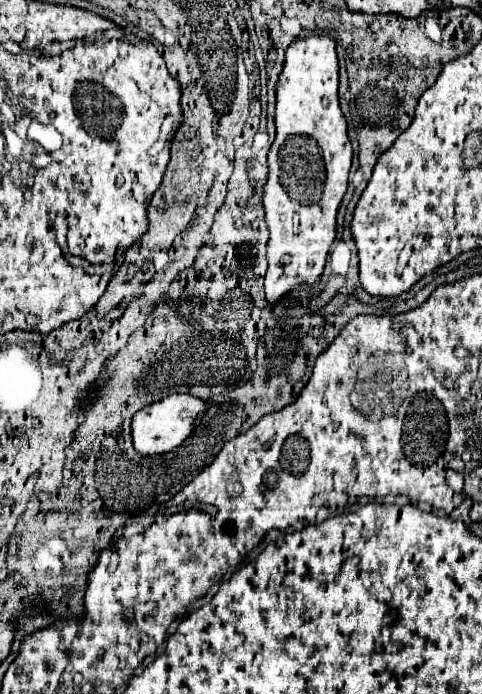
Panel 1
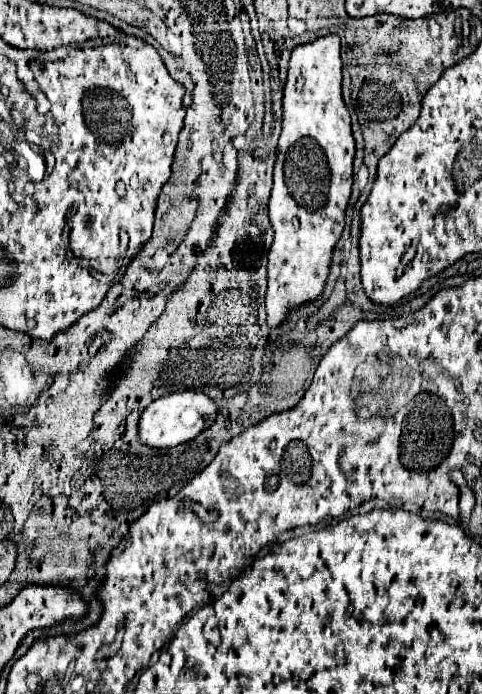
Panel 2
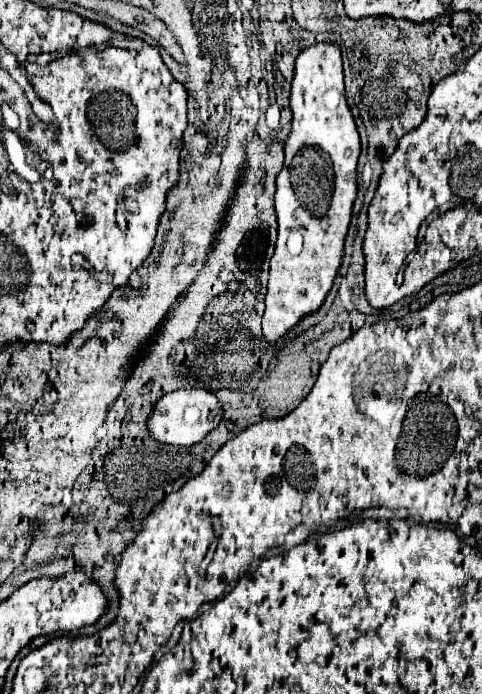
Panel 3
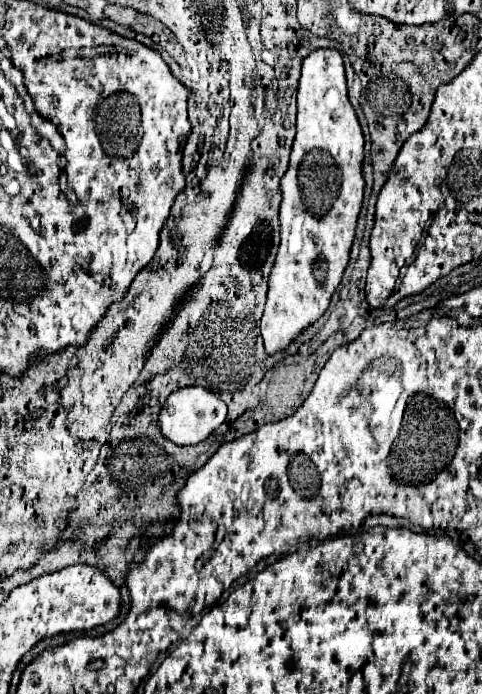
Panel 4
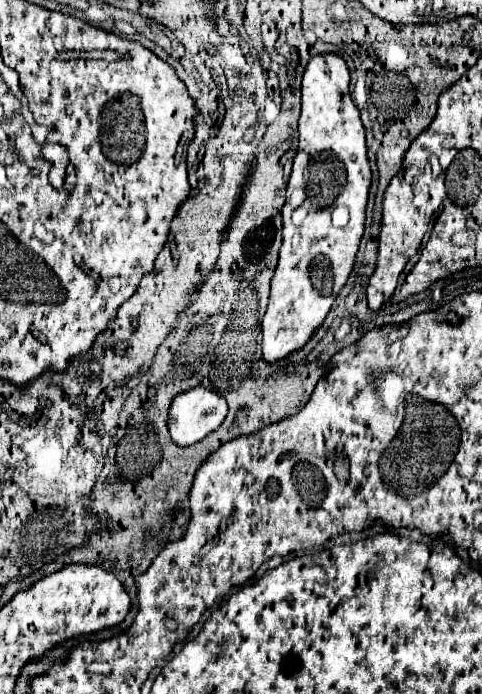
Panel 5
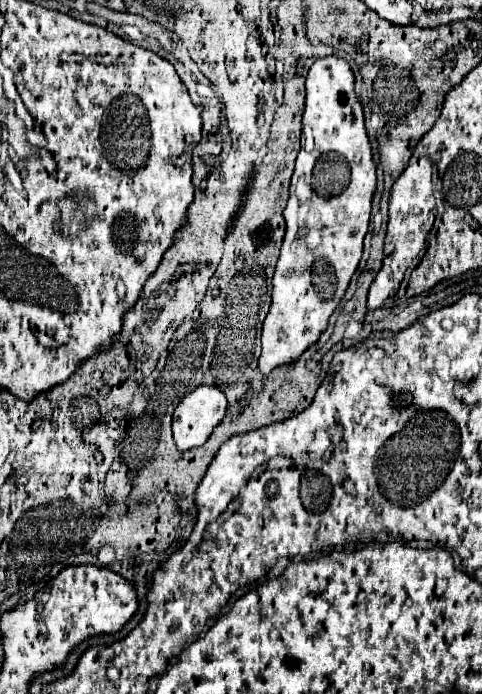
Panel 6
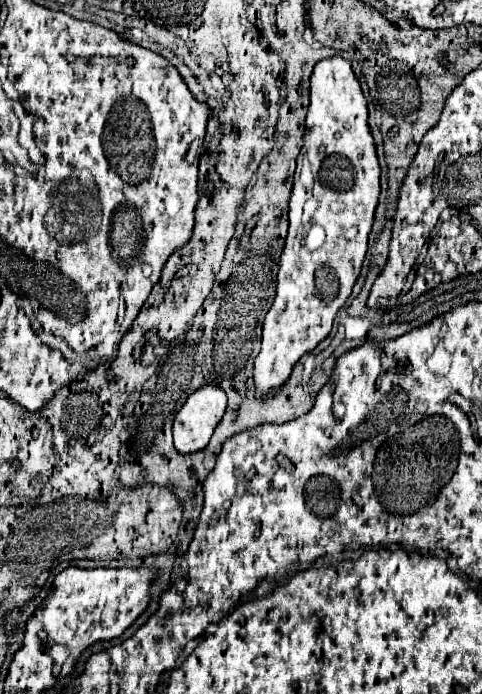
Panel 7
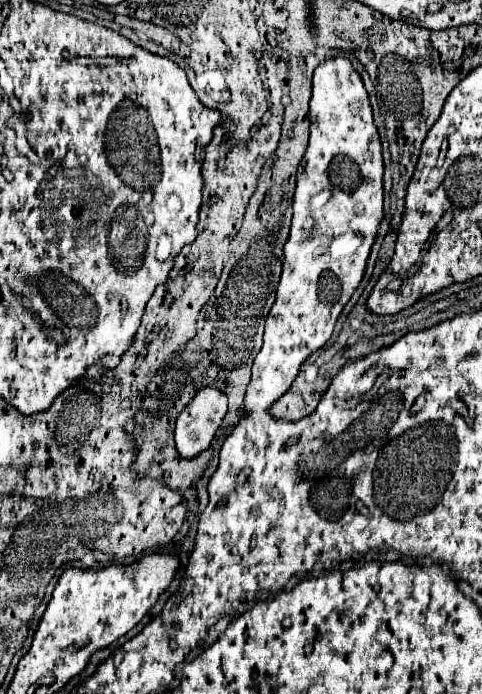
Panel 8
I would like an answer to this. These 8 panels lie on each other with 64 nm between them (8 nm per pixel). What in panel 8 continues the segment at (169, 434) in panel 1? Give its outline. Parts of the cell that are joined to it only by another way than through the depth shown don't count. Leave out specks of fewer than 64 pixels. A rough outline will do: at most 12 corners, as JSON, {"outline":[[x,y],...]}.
{"outline":[[202,388],[176,420],[176,450],[208,450],[226,412],[226,394]]}

